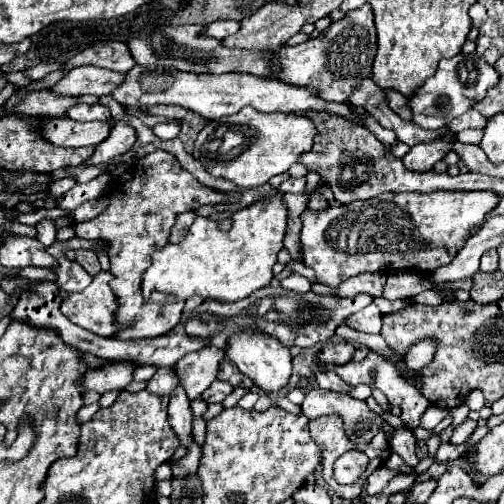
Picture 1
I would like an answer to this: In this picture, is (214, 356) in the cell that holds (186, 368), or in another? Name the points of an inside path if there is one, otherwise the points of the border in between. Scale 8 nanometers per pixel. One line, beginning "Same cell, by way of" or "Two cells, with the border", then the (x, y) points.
Same cell, by way of (187, 369)

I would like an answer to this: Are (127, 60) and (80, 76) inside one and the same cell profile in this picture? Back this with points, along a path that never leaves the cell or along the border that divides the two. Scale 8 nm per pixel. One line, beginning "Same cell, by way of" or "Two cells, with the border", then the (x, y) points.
Two cells, with the border (68, 70), (85, 65), (95, 65), (95, 67), (102, 67), (111, 71), (123, 72), (125, 75)

